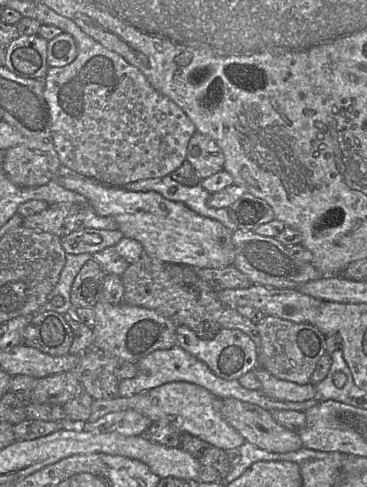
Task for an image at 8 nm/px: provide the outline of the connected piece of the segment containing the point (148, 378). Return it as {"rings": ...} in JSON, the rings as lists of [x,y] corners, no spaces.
{"rings":[[[175,345],[171,349],[155,350],[138,360],[135,365],[137,367],[136,376],[120,381],[118,387],[119,397],[137,395],[169,382],[185,381],[207,389],[219,399],[235,398],[243,402],[256,404],[267,411],[294,410],[305,412],[320,402],[316,397],[302,402],[278,401],[267,397],[261,390],[246,389],[240,385],[238,379],[226,380],[217,376],[204,362],[197,359],[179,345]]]}

